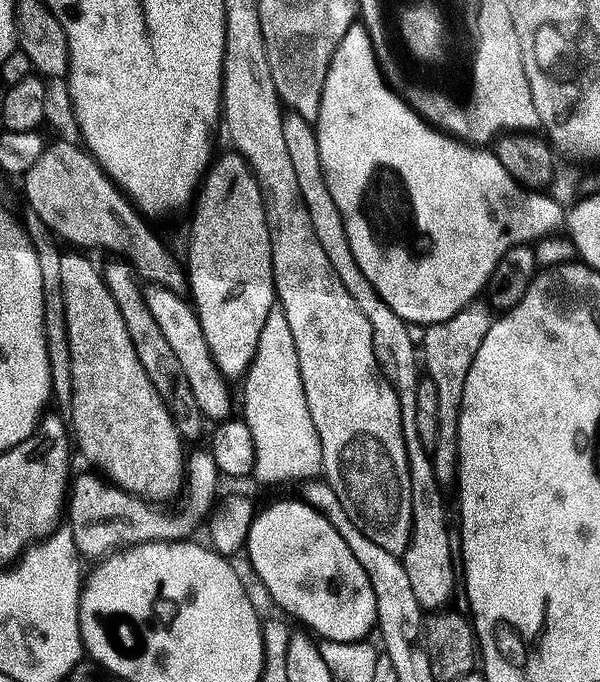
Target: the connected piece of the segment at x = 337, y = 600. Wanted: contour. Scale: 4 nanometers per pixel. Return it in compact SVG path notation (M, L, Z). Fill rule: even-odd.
M303 499L280 500L270 505L268 512L261 511L255 517L248 531L247 556L257 578L272 595L273 602L285 612L283 615L301 620L305 629L311 630L317 637L322 636L323 641L333 644L361 643L377 627L377 599L366 570L351 554L350 546L342 542L338 530L334 530L326 517L315 512Z

